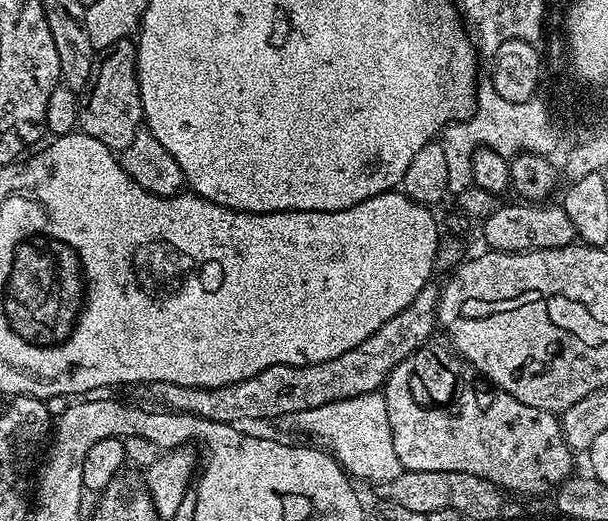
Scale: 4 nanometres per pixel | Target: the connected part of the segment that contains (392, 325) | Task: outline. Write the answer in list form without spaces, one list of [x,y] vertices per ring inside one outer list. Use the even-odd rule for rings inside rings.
[[[434,281],[426,283],[424,289],[420,289],[420,293],[416,293],[416,297],[412,297],[412,301],[408,305],[404,305],[404,309],[400,309],[400,313],[396,313],[396,317],[388,317],[388,321],[384,321],[384,325],[380,325],[380,329],[376,329],[376,333],[372,333],[372,337],[368,337],[368,341],[360,341],[360,345],[356,345],[356,349],[348,349],[348,353],[340,353],[340,357],[332,357],[332,361],[324,361],[307,367],[272,365],[244,381],[236,381],[232,385],[220,385],[212,389],[185,387],[175,383],[151,383],[145,388],[146,395],[150,399],[155,399],[158,402],[155,404],[159,408],[167,411],[178,411],[182,415],[195,415],[217,423],[242,425],[245,419],[278,419],[281,415],[292,417],[304,409],[316,409],[320,405],[328,405],[341,399],[351,399],[360,397],[364,393],[382,391],[392,369],[396,369],[396,365],[400,365],[400,361],[404,361],[404,357],[416,353],[425,343],[431,342],[433,335],[430,334],[433,333],[434,327],[439,326],[440,287],[436,283]]]

